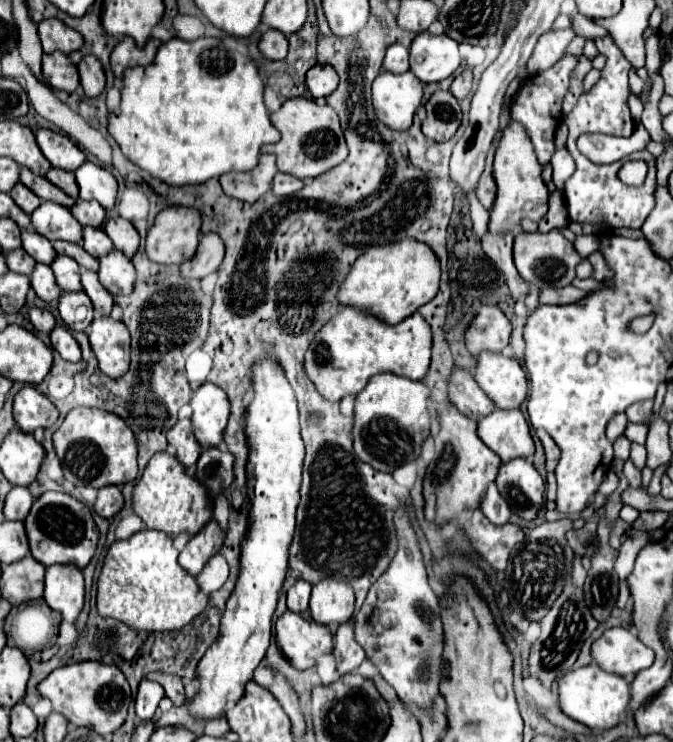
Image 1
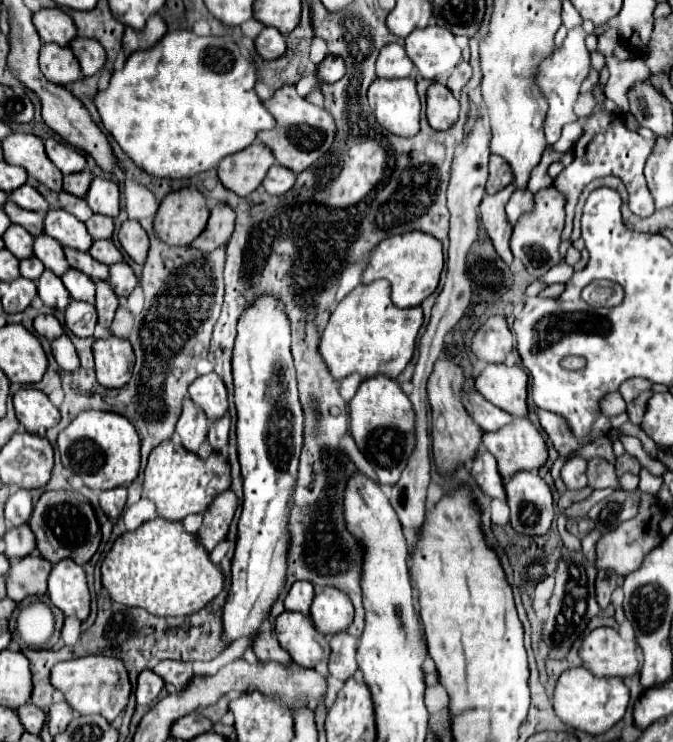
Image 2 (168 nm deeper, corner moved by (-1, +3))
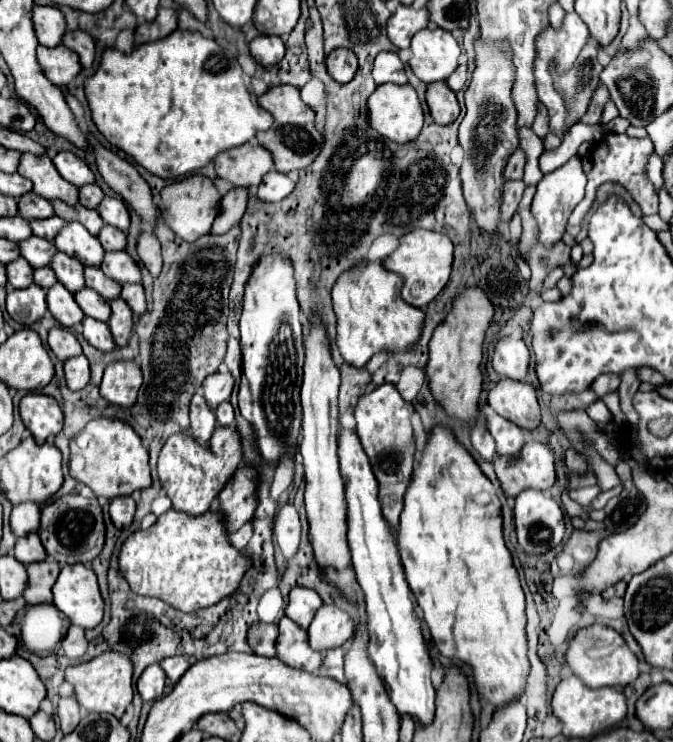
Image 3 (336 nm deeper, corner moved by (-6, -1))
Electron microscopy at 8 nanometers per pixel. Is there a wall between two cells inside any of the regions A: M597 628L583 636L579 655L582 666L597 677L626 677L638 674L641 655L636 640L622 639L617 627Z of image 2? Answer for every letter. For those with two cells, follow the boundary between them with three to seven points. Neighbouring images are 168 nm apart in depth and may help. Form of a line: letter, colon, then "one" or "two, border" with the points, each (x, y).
A: one

